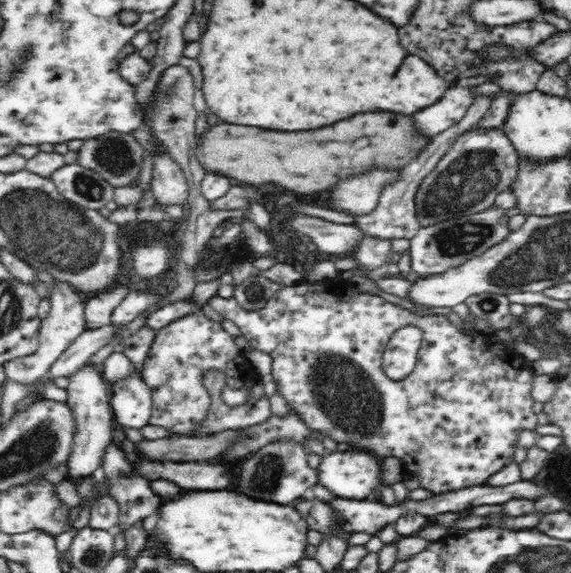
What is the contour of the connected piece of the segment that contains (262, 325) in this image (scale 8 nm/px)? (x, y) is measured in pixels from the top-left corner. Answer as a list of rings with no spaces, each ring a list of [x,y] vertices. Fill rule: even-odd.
[[[282,286],[277,292],[274,292],[260,310],[242,308],[233,296],[223,298],[215,295],[211,303],[219,314],[235,322],[245,337],[251,341],[253,348],[263,350],[272,356],[272,376],[276,382],[277,390],[283,394],[291,410],[295,410],[305,419],[305,424],[310,429],[324,432],[337,442],[347,442],[353,447],[372,451],[381,458],[393,455],[409,465],[416,464],[415,468],[409,468],[411,475],[413,472],[413,476],[419,478],[421,488],[428,489],[433,494],[459,490],[459,488],[467,488],[467,486],[475,486],[475,484],[485,484],[489,474],[497,472],[499,468],[513,461],[512,456],[517,448],[516,442],[519,432],[523,429],[535,430],[537,425],[537,414],[533,410],[535,400],[531,395],[535,371],[531,369],[530,365],[519,360],[514,351],[503,345],[498,337],[479,332],[465,334],[455,322],[451,322],[444,315],[438,313],[436,315],[417,315],[407,308],[388,302],[383,299],[383,296],[355,292],[353,288],[349,288],[347,294],[339,294],[339,292],[333,294],[333,292],[325,292],[323,288],[313,290],[313,286]],[[407,325],[415,325],[420,328],[422,332],[421,347],[417,353],[417,361],[413,371],[402,380],[392,380],[383,371],[382,354],[387,343],[391,340],[391,336],[395,335],[399,328]]]

